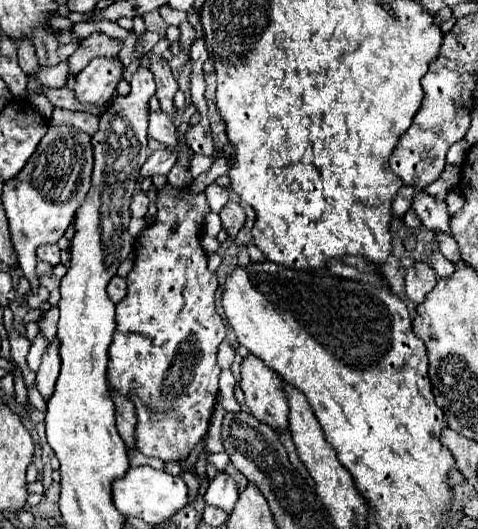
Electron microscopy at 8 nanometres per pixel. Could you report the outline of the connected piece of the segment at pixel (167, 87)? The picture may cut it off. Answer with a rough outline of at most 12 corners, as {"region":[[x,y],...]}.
{"region":[[146,52],[156,96],[168,116],[178,112],[172,98],[178,90],[168,62]]}

